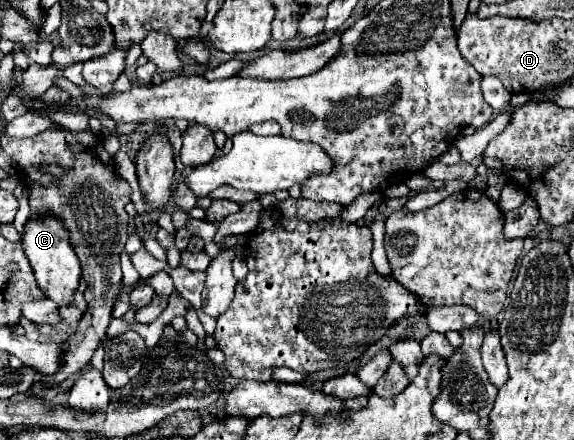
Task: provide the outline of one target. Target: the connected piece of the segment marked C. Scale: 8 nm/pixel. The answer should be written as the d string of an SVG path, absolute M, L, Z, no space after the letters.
M42 215L42 217L30 217L24 225L22 235L22 247L30 261L30 267L36 275L36 281L42 289L42 293L48 299L54 299L58 305L66 305L72 301L72 295L78 287L78 281L82 277L82 269L78 263L78 257L70 245L68 229L54 217L54 215Z

